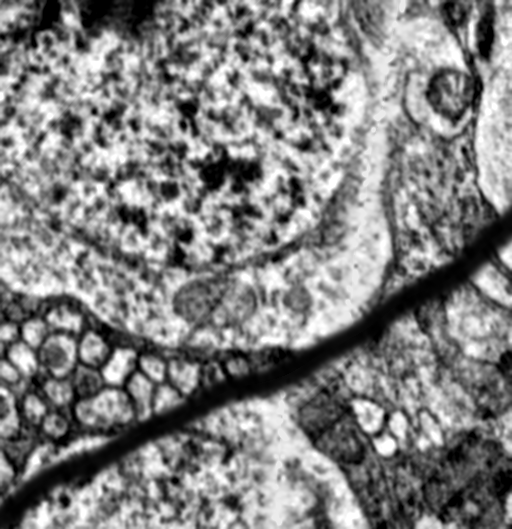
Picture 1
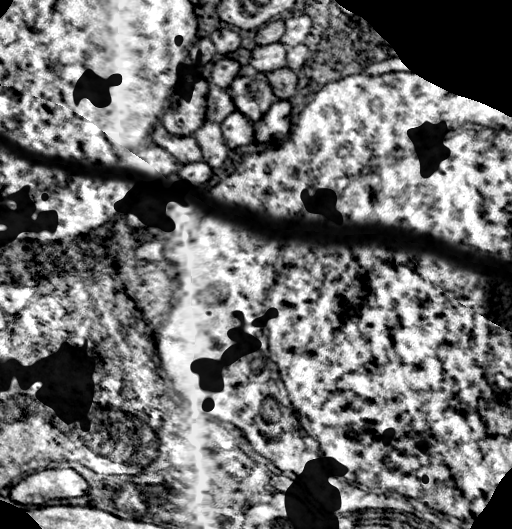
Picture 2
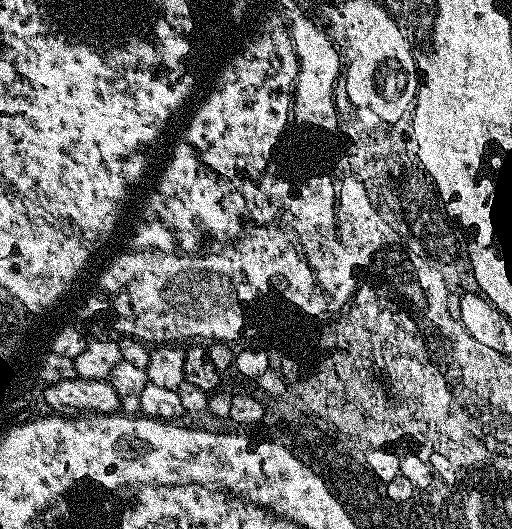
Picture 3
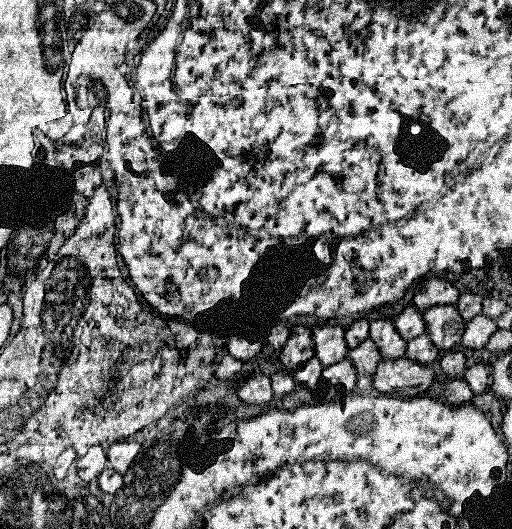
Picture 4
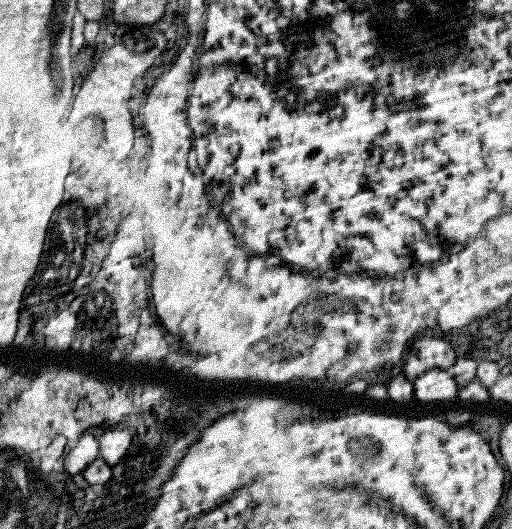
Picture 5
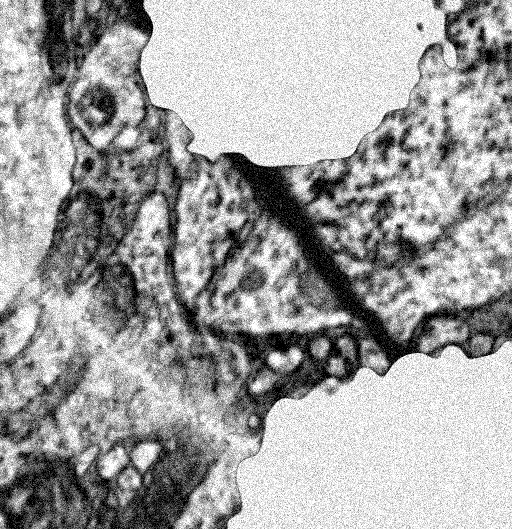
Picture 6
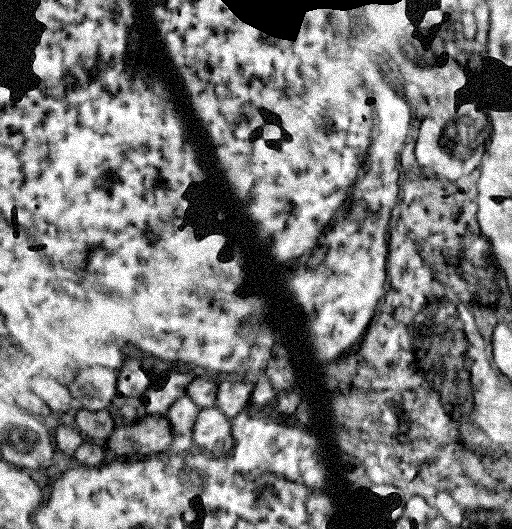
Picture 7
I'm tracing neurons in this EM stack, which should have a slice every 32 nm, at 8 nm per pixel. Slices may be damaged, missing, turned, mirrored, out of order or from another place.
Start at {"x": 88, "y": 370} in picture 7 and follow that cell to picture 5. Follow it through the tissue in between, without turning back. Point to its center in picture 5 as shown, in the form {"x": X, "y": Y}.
{"x": 437, "y": 391}

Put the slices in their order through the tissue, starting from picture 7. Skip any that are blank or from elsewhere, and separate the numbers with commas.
7, 1, 2, 4, 3, 6, 5

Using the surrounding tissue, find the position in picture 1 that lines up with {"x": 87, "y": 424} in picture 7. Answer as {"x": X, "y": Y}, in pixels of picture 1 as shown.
{"x": 52, "y": 391}

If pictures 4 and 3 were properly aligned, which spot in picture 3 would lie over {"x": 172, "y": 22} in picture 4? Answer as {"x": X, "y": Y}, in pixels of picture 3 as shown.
{"x": 294, "y": 9}

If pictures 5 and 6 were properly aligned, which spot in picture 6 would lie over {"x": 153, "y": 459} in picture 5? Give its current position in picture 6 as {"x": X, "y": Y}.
{"x": 184, "y": 469}

